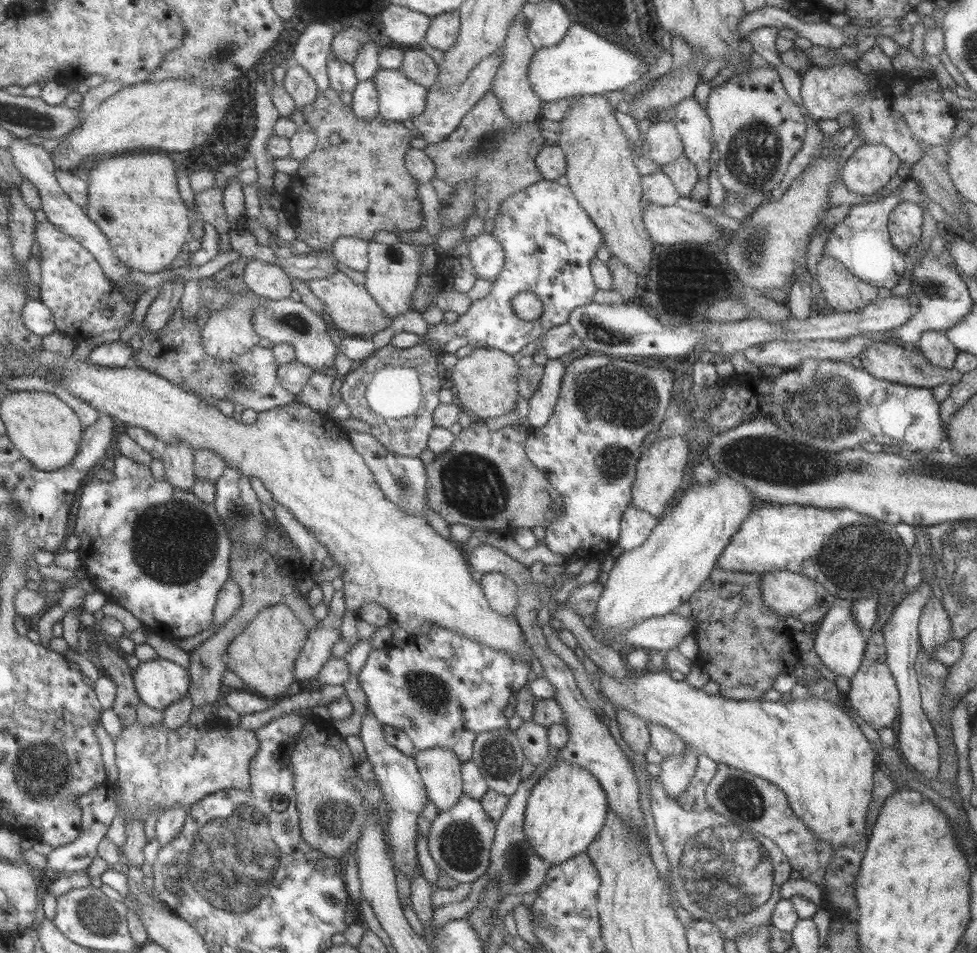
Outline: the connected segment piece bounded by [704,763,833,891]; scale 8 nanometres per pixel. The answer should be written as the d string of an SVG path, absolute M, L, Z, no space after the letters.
M717 763L716 773L705 787L704 799L713 811L724 816L729 824L737 825L741 832L769 838L787 858L791 868L799 872L801 879L817 885L822 891L825 890L823 876L833 856L833 849L827 843L817 841L807 831L807 827L793 815L787 797L777 786L744 770Z

